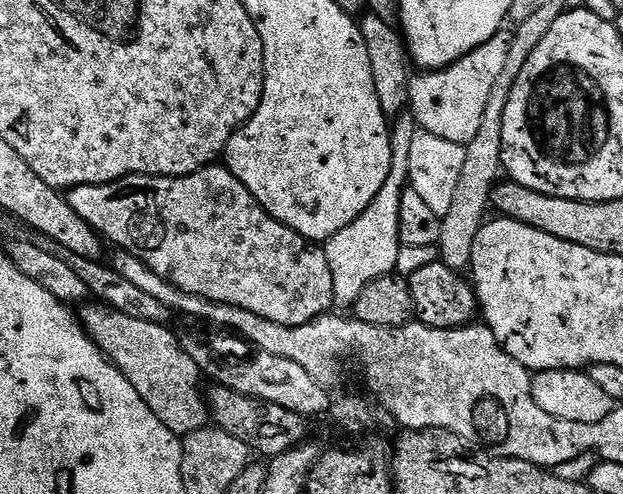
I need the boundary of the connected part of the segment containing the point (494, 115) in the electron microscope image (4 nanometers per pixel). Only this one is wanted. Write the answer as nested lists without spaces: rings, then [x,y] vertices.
[[[532,21],[524,22],[517,26],[517,33],[511,38],[507,60],[504,70],[500,73],[499,80],[493,86],[492,95],[489,97],[488,107],[485,110],[484,121],[476,137],[472,137],[470,143],[465,144],[466,156],[464,157],[464,169],[460,169],[460,182],[456,184],[456,197],[452,197],[452,209],[448,209],[446,215],[441,216],[442,232],[437,244],[440,252],[441,262],[446,263],[453,271],[465,272],[470,265],[472,257],[472,241],[476,241],[476,233],[482,224],[487,222],[488,214],[492,204],[490,194],[494,191],[495,183],[499,182],[502,165],[502,137],[503,137],[503,115],[504,106],[511,95],[512,85],[519,79],[527,64],[528,57],[532,55],[533,49],[546,35],[543,26],[534,27]]]

